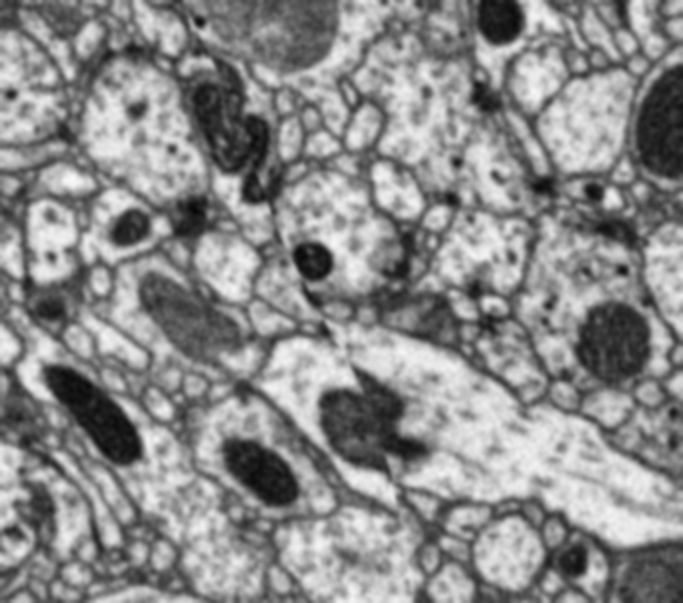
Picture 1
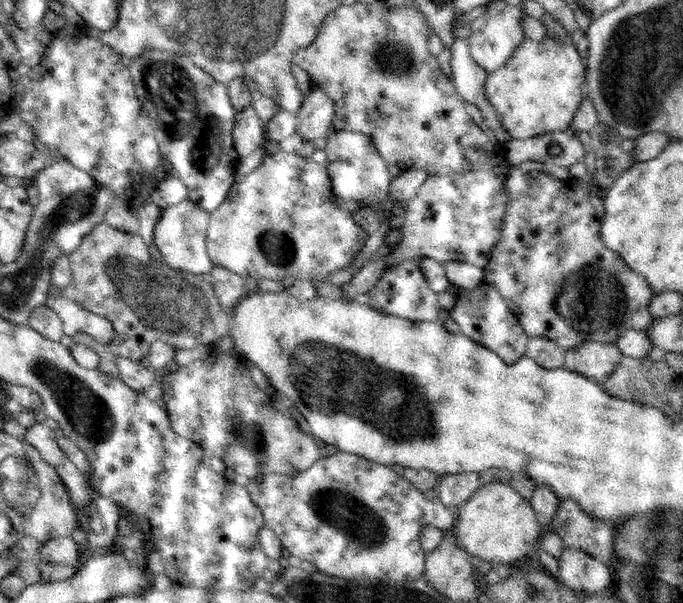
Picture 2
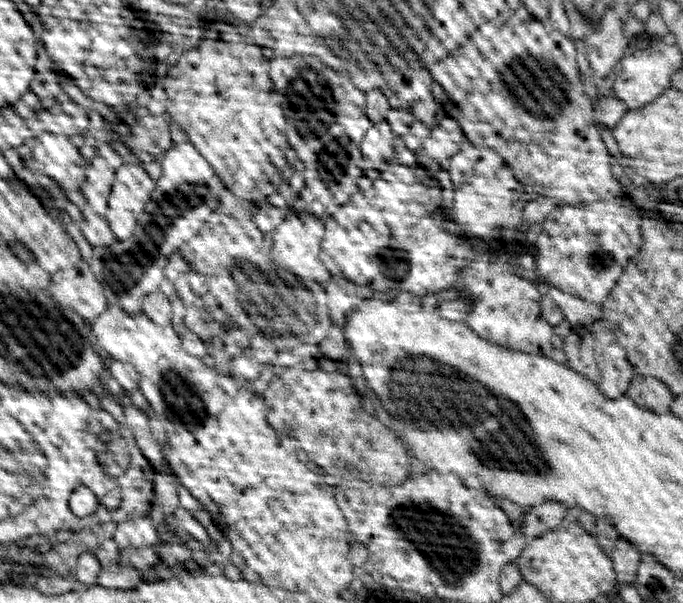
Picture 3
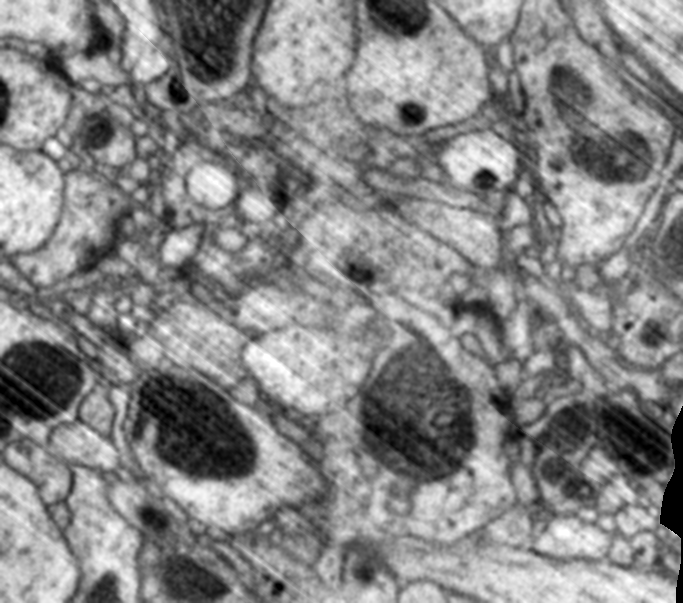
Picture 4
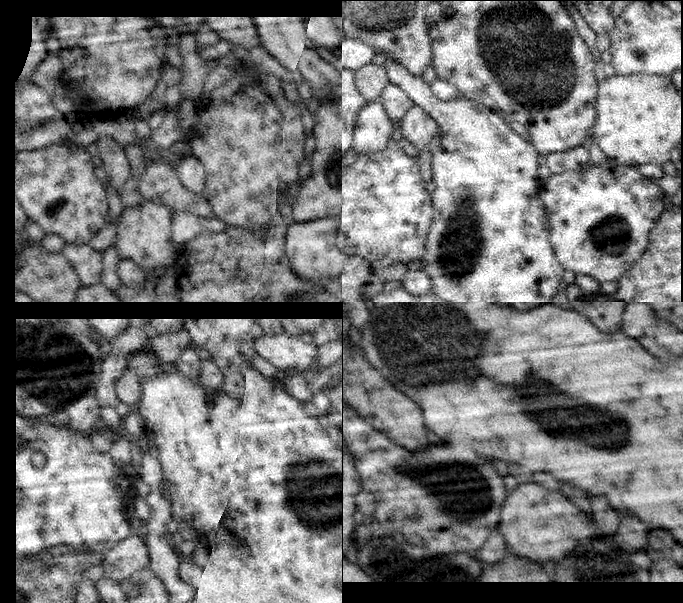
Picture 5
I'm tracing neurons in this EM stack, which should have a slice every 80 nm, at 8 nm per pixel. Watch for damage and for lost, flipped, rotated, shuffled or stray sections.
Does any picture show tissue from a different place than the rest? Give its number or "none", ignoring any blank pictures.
4

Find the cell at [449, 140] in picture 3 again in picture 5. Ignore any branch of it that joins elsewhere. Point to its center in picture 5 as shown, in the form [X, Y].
[418, 126]

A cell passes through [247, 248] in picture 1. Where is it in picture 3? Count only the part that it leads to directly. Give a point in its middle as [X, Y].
[298, 242]

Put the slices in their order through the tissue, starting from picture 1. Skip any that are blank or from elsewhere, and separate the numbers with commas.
1, 2, 3, 5

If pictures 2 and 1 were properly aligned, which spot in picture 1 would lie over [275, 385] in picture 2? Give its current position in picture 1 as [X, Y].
[303, 429]

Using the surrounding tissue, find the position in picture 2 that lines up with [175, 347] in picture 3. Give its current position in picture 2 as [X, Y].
[70, 362]

